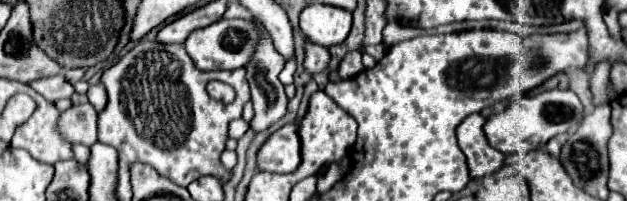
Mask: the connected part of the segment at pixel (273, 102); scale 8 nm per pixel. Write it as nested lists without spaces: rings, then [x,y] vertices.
[[[262,30],[262,40],[258,42],[258,48],[256,48],[256,54],[252,56],[250,64],[246,66],[246,78],[250,82],[250,88],[252,88],[252,102],[254,102],[254,118],[250,122],[250,128],[254,132],[262,132],[262,130],[268,130],[274,122],[278,122],[284,114],[286,114],[286,104],[288,104],[288,98],[284,94],[284,86],[282,82],[278,80],[278,74],[282,72],[284,68],[284,58],[276,52],[276,48],[272,46],[272,40],[268,36],[266,30]]]

